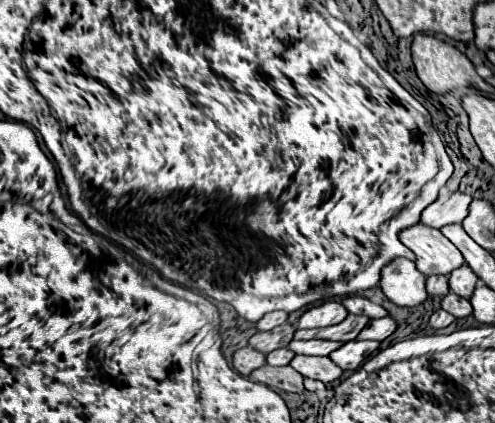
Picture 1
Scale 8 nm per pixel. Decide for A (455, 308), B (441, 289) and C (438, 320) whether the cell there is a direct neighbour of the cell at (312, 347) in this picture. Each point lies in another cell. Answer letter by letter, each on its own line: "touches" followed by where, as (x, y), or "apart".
A: apart
B: apart
C: apart

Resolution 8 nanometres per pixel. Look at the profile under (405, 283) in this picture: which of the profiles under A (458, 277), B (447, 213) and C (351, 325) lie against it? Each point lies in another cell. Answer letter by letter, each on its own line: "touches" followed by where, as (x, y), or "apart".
A: apart
B: apart
C: apart

